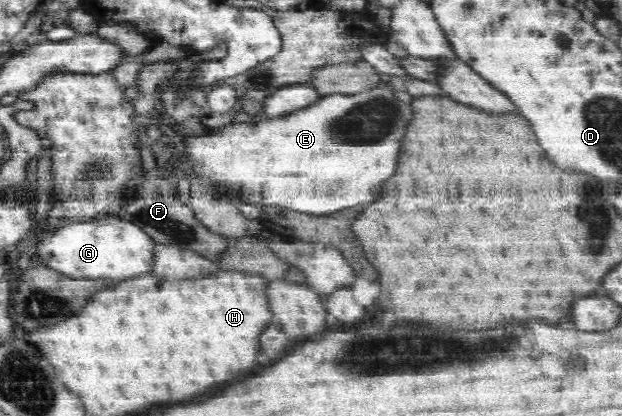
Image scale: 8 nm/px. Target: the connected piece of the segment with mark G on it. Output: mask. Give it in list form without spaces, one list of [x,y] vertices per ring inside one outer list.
[[[120,217],[98,219],[66,225],[54,235],[42,233],[38,246],[33,250],[35,262],[61,271],[70,277],[110,277],[110,279],[133,280],[150,274],[156,263],[158,243],[138,225]]]

